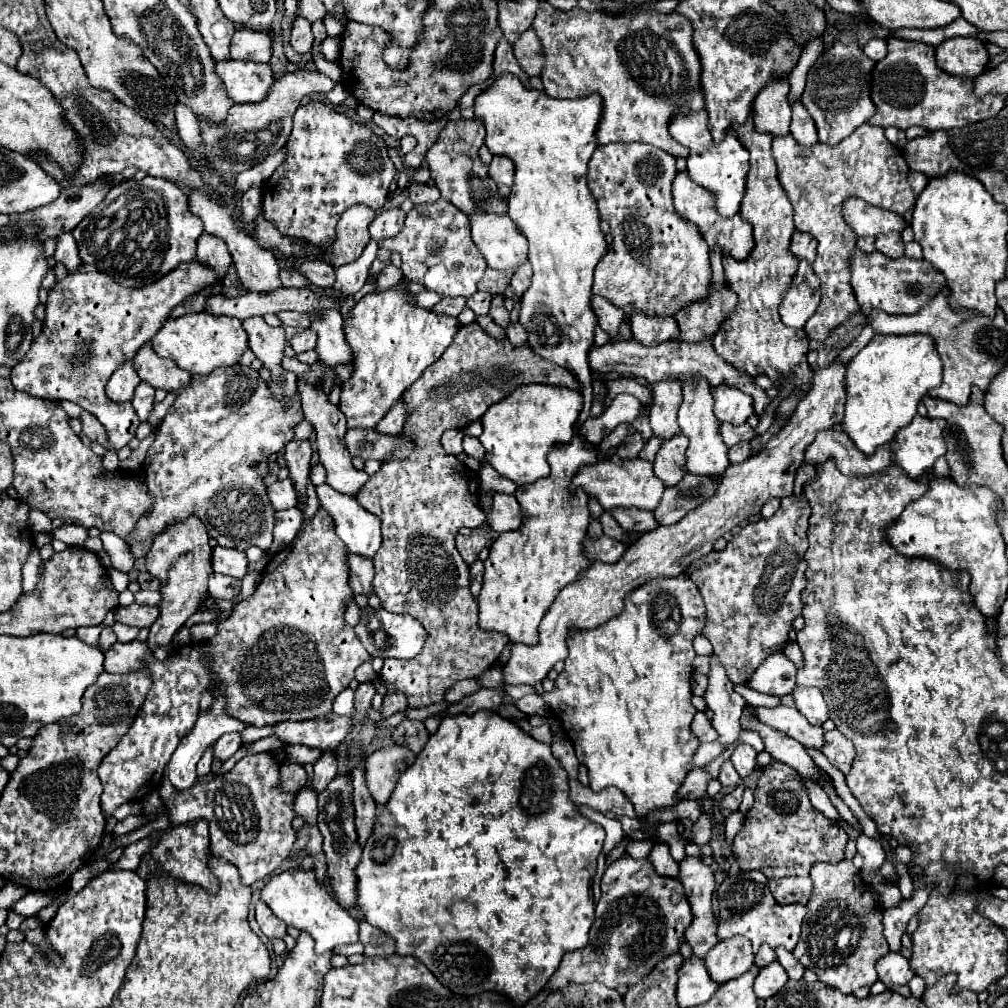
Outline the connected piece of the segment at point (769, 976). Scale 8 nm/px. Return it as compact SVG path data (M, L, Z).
M774 960L770 966L760 968L760 974L758 974L756 982L754 982L754 992L756 992L758 998L766 1000L766 998L774 996L774 994L786 984L786 980L788 980L786 972L784 972L782 966Z

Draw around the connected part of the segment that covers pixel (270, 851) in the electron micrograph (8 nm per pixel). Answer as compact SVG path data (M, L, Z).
M258 752L248 754L242 760L236 762L236 766L228 774L220 774L204 784L194 784L192 788L184 790L182 794L164 780L160 786L160 798L170 810L170 824L186 824L188 820L204 818L210 824L210 850L214 856L228 860L234 864L242 874L242 884L252 886L258 880L266 880L266 876L274 874L280 864L288 858L294 842L296 842L296 830L292 828L294 814L294 794L284 792L280 784L280 760L274 752Z

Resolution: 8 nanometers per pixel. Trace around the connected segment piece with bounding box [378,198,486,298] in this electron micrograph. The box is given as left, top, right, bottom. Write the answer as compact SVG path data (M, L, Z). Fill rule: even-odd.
M444 198L426 206L412 206L404 230L394 238L378 242L378 246L400 254L400 258L404 260L402 274L408 280L420 282L426 286L426 290L444 296L472 296L476 292L478 280L486 270L486 260L470 238L468 216Z

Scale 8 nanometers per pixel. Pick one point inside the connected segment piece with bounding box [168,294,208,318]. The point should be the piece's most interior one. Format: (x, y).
(196, 303)

